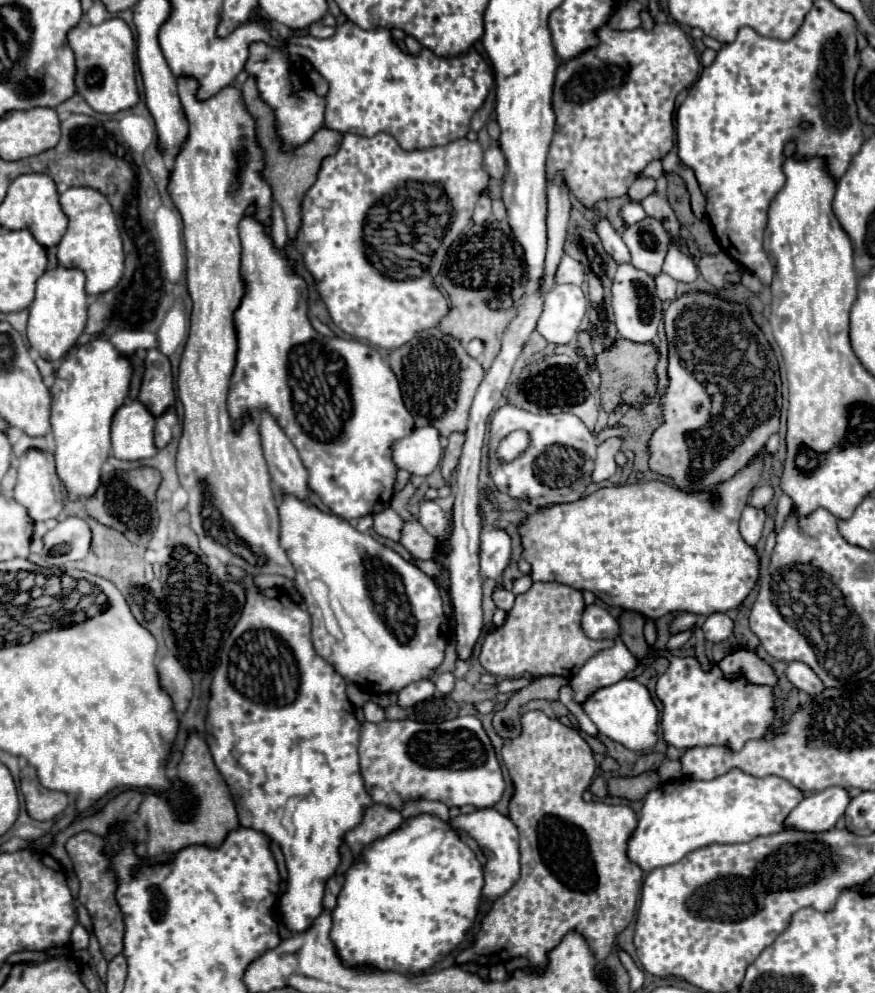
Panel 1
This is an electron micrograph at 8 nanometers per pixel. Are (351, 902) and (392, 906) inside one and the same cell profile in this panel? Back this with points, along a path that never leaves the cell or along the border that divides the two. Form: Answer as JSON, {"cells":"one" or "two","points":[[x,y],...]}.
{"cells":"one","points":[[365,904]]}

